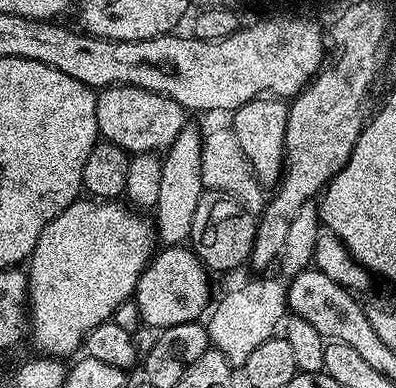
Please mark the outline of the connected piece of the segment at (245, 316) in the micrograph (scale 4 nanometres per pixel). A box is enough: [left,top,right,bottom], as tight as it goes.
[205,275,288,368]

